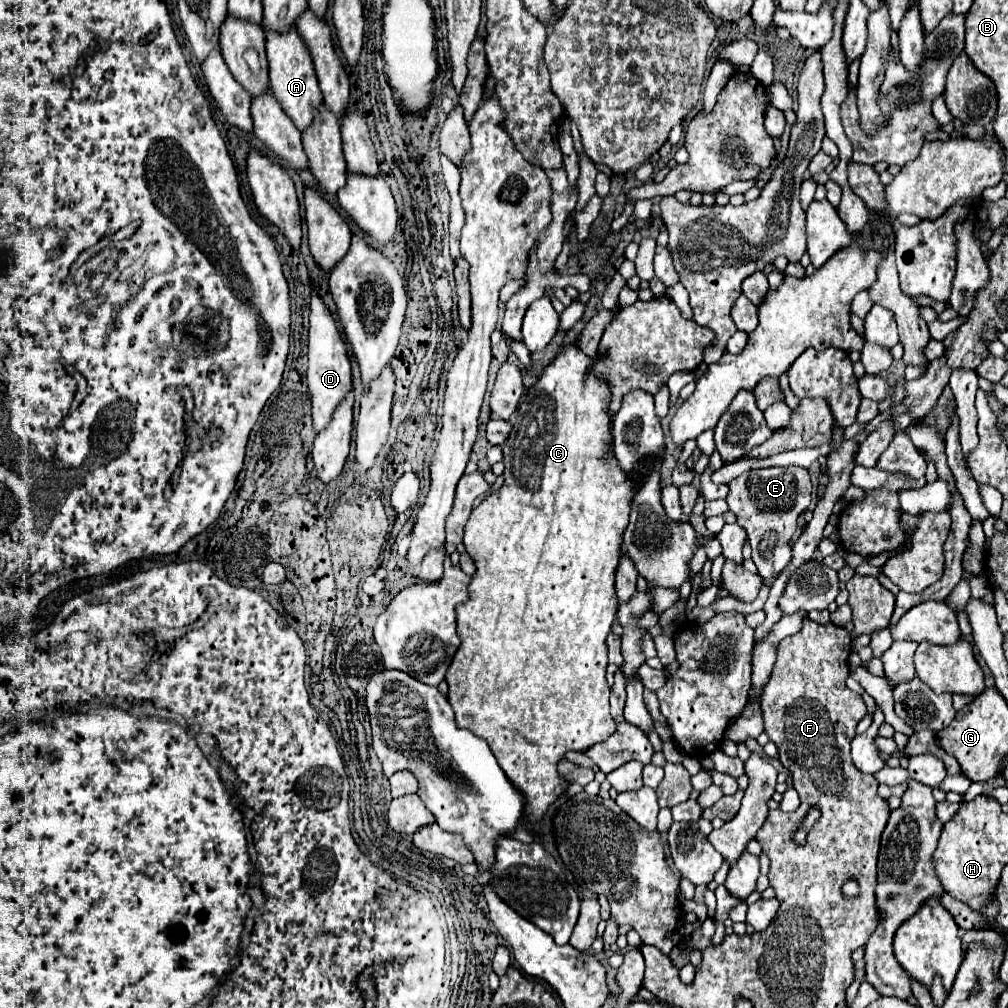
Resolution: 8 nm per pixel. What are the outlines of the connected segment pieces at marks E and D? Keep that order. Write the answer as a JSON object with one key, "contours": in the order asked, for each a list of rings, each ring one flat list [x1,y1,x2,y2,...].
{"contours":[[[801,466,787,468,763,468,737,476,729,484,727,504,737,516,737,524,745,528,753,548,753,562,763,580,771,580,791,562,791,538,797,530,797,518,811,504,811,476]],[[311,292,311,316,309,316,309,370,307,370,307,386,311,394,311,418,313,418,313,432,319,434,327,428,333,420,337,406,347,398,351,392,351,364,347,358,347,346,341,340,337,324,333,322,327,306,321,298]]]}

